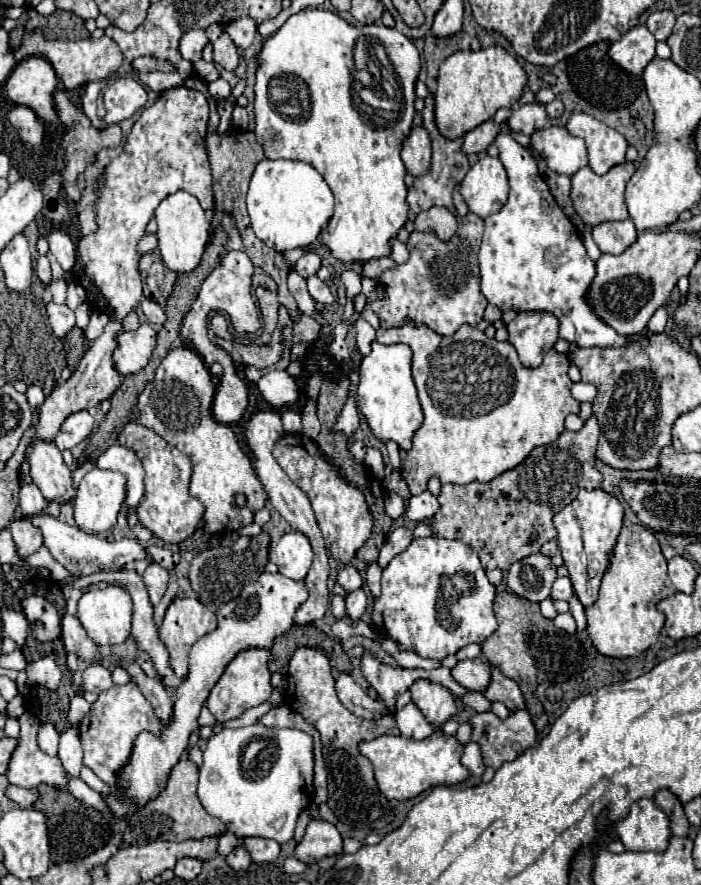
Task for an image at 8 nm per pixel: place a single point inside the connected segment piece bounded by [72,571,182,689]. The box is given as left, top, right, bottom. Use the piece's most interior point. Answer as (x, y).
(144, 631)

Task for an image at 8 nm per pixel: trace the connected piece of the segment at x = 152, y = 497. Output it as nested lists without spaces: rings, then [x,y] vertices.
[[[132,421],[128,423],[122,433],[118,435],[118,441],[130,449],[136,451],[140,457],[144,469],[146,469],[146,495],[136,507],[136,515],[140,523],[152,531],[154,537],[162,539],[164,543],[182,543],[188,537],[194,535],[198,525],[202,523],[204,517],[204,505],[200,499],[192,497],[188,487],[190,487],[190,475],[192,475],[192,463],[190,457],[178,451],[176,447],[168,445],[160,435],[156,435],[152,429]]]

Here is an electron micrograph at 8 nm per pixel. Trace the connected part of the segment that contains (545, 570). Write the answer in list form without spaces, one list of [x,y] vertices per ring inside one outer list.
[[[534,553],[522,561],[516,561],[510,567],[506,575],[506,585],[516,595],[540,603],[550,597],[554,579],[556,579],[556,567],[552,565],[550,557]]]

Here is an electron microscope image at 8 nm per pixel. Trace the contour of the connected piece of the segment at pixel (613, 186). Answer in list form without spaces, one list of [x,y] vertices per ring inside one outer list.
[[[620,163],[616,167],[612,167],[606,175],[596,175],[590,167],[582,167],[576,175],[572,175],[572,203],[576,213],[582,217],[582,221],[586,225],[598,225],[604,221],[622,221],[628,217],[626,211],[626,203],[624,203],[624,187],[630,181],[630,177],[634,175],[636,167],[632,163]]]

